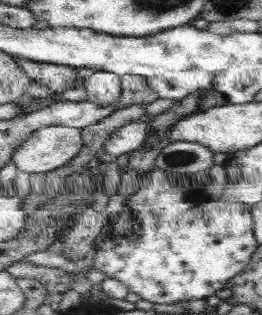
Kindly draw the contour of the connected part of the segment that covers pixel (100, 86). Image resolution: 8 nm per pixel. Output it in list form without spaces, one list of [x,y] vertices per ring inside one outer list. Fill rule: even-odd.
[[[106,71],[93,72],[82,81],[89,101],[108,106],[116,104],[121,95],[120,76]]]

